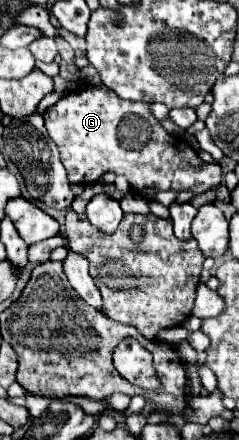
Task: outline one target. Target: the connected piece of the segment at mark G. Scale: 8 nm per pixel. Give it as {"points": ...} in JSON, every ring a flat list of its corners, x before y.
{"points":[[87,87,85,91,69,93,69,95,61,97,51,109,47,109,47,111,43,113,43,117,45,117,45,127,47,127,47,131,49,131,49,137,53,139,53,143,55,143,57,149,59,149,61,161,63,161,63,165,65,165,65,169,67,169,67,175,69,175,69,181,71,181,71,183,79,183,79,185,95,183,95,181,101,179,103,173,111,171,111,173,115,173,115,175,125,175,127,181,129,181,129,185,131,185,135,191,143,191,143,189,155,189,155,191,193,191,195,195,199,195,199,193,205,193,205,191,209,191,209,189,219,189,219,187,223,185,223,167,221,167,219,163,211,163,211,165,209,165,209,163,203,163,203,161,195,155,195,151,191,151,191,147,185,147,185,149,189,149,189,153,187,153,187,155,183,153,183,159,181,159,179,139,177,139,175,135,167,133,167,131,159,125,159,121,157,121,157,119,151,115,151,111,149,111,149,103,131,103,131,101,119,99,111,89,105,89,105,87]]}

